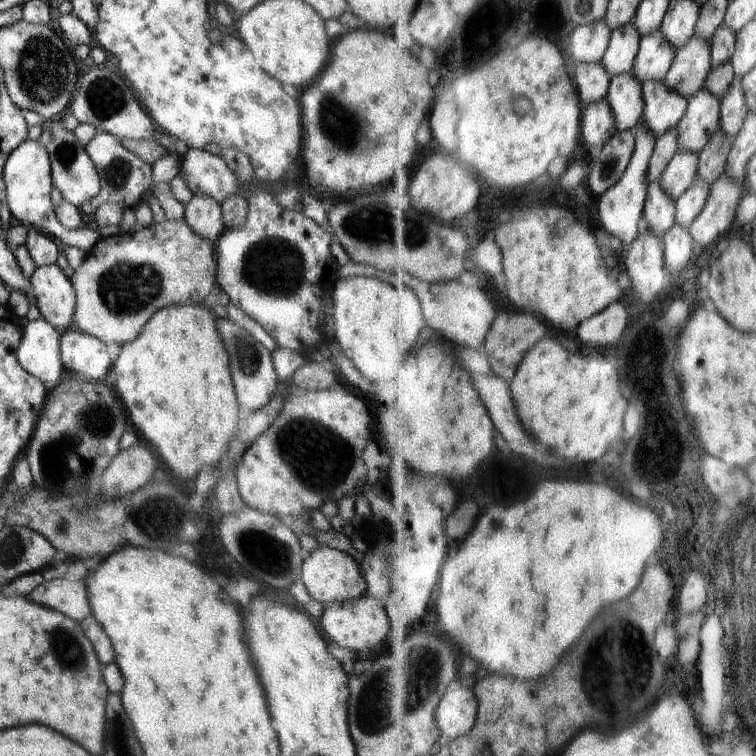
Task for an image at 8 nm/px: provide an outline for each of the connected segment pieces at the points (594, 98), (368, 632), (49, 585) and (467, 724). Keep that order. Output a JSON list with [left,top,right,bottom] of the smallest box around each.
[[575,64,612,111],[320,594,391,658],[25,578,92,622],[440,683,479,740]]

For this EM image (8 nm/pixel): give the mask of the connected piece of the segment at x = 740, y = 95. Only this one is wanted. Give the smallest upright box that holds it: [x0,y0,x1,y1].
[722,75,749,139]

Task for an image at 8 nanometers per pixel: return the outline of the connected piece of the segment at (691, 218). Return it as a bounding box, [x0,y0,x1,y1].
[677,178,710,230]

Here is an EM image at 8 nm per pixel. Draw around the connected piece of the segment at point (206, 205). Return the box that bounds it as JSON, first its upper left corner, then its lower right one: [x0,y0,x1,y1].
[184,196,225,243]

